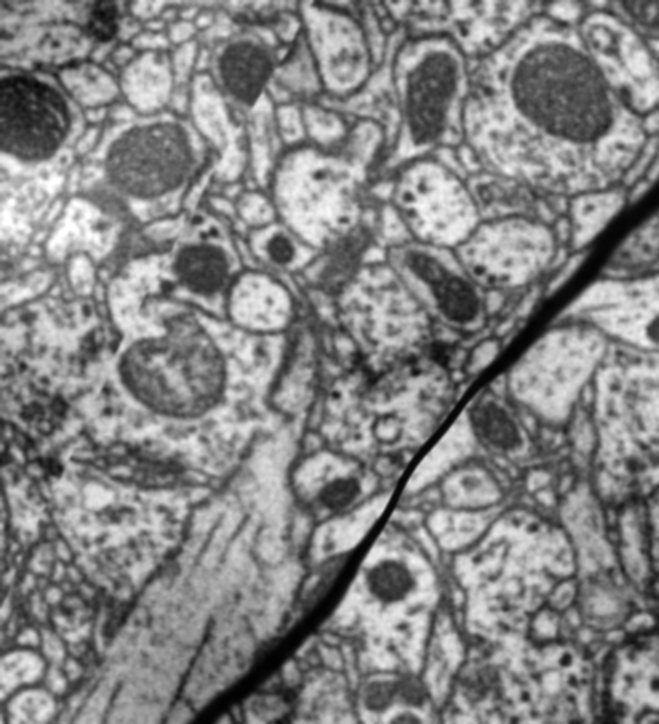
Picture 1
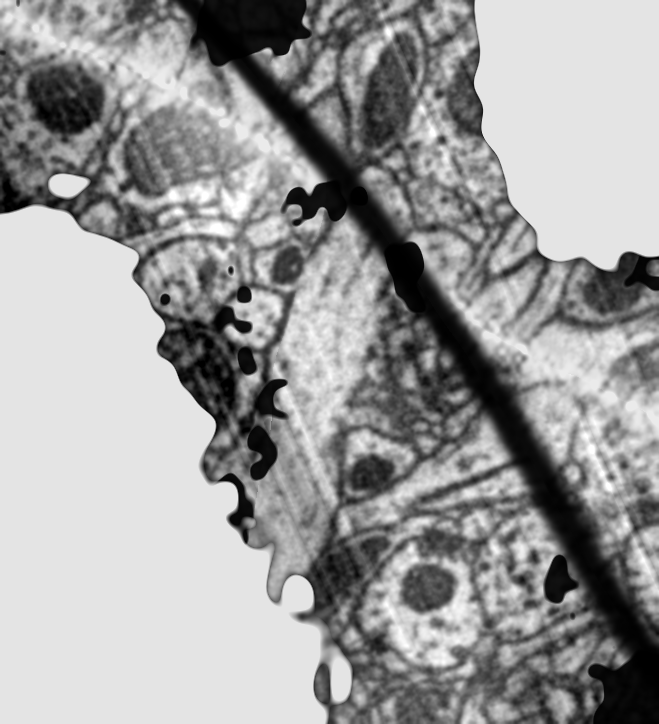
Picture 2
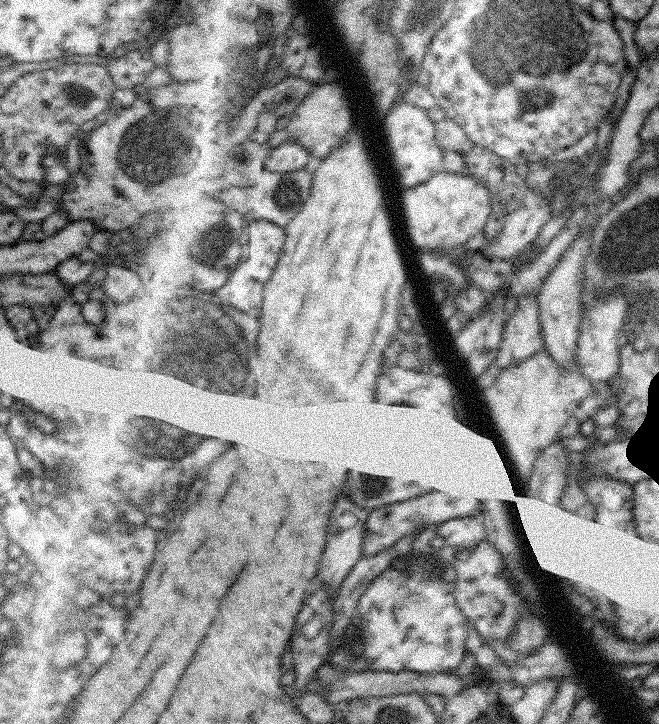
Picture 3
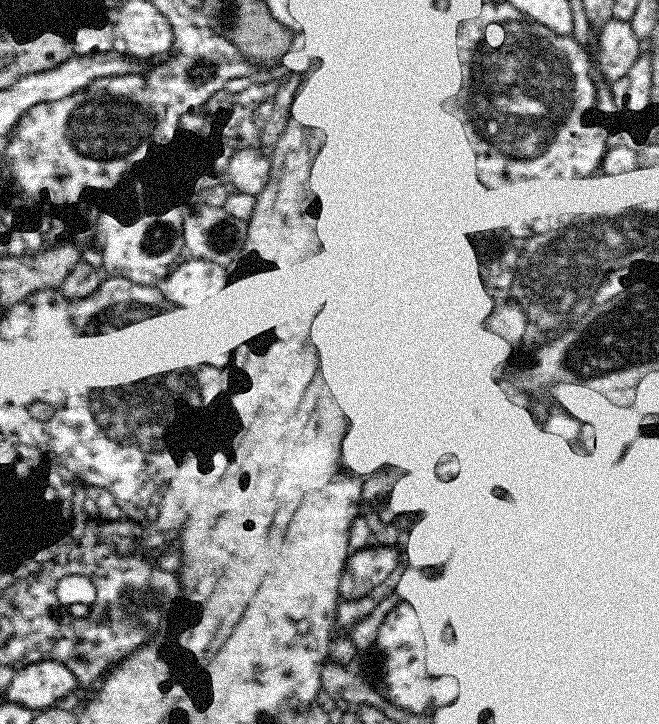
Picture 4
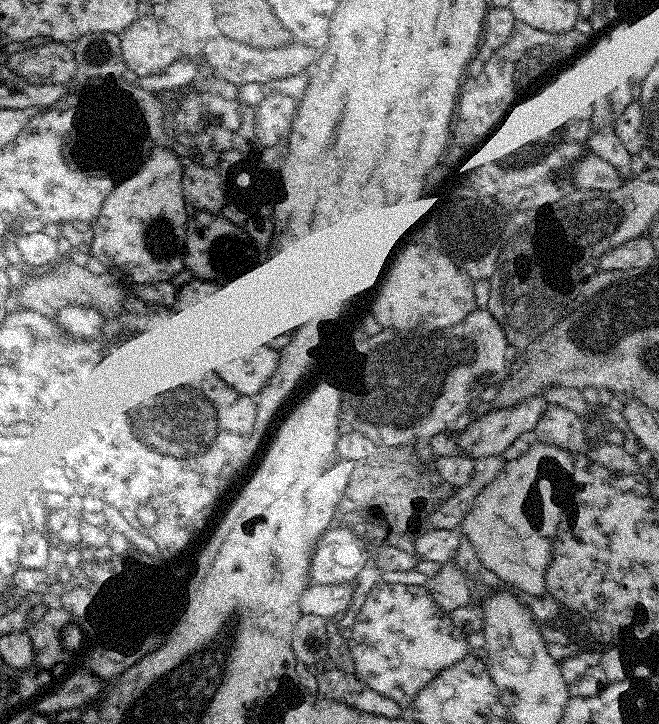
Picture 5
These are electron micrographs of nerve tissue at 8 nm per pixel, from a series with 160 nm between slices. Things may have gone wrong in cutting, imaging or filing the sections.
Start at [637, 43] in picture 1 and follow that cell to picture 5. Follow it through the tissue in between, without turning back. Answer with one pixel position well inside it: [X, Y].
[533, 0]

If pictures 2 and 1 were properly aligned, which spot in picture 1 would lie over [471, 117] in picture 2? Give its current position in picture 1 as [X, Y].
[530, 114]

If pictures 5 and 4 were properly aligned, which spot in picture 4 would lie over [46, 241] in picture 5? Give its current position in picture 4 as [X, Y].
[49, 235]

